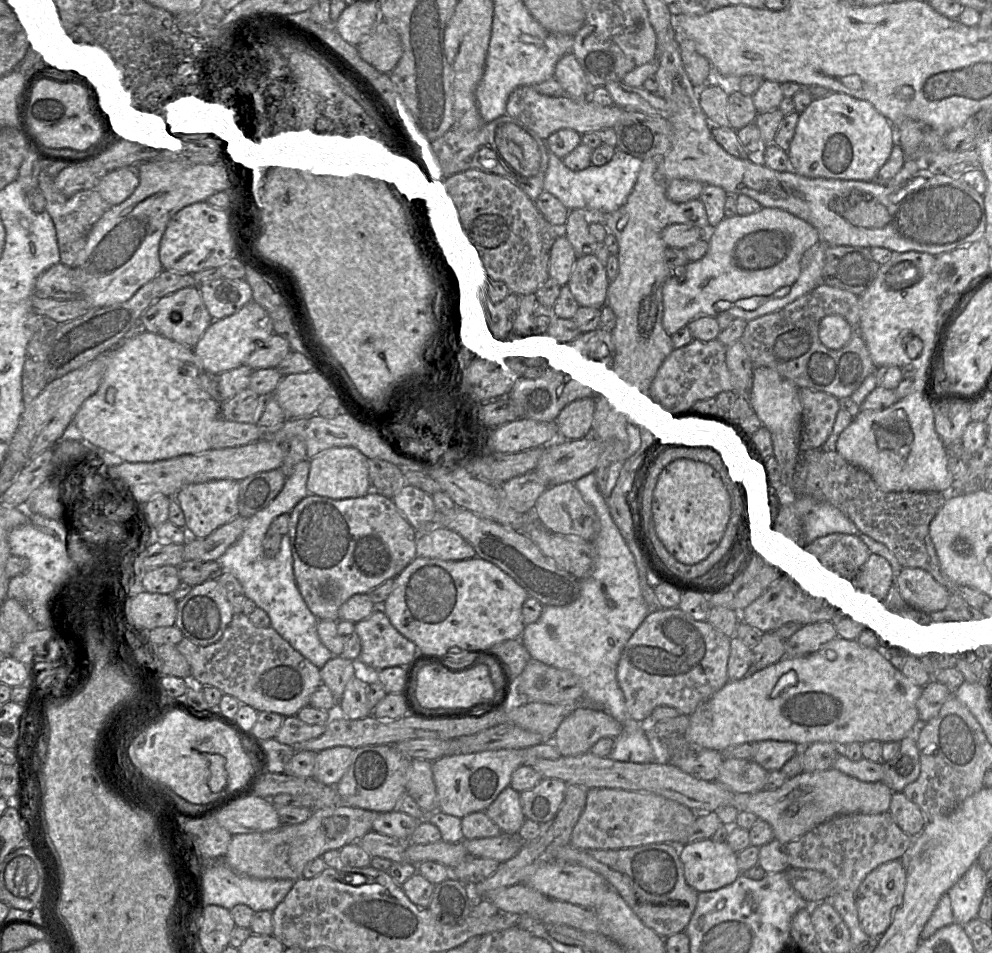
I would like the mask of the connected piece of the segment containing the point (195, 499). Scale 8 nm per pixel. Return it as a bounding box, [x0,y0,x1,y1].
[174,479,239,538]

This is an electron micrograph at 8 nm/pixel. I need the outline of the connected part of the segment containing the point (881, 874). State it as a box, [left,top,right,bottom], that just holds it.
[855,859,906,937]

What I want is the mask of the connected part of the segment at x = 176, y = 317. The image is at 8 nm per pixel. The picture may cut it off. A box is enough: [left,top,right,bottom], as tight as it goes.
[142,286,214,348]

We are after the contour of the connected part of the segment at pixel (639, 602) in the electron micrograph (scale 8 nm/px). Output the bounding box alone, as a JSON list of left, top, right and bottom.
[521,472,657,763]

